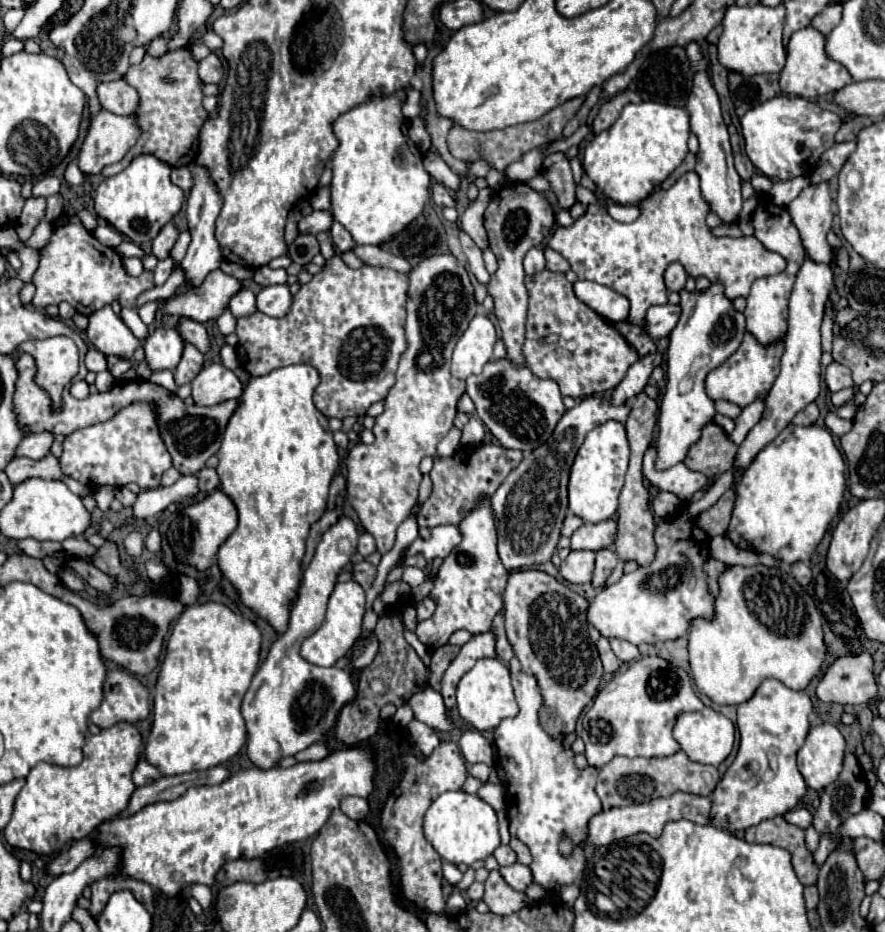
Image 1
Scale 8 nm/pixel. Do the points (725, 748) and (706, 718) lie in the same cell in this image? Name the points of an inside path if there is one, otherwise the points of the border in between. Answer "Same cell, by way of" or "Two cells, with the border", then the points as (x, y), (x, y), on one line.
Same cell, by way of (716, 748)

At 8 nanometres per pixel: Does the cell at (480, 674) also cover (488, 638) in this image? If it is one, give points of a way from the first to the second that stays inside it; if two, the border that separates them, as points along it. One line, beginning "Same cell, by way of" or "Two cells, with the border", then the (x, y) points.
Two cells, with the border (454, 709), (456, 706), (457, 685), (461, 677), (467, 671), (470, 671), (479, 659), (496, 656)

